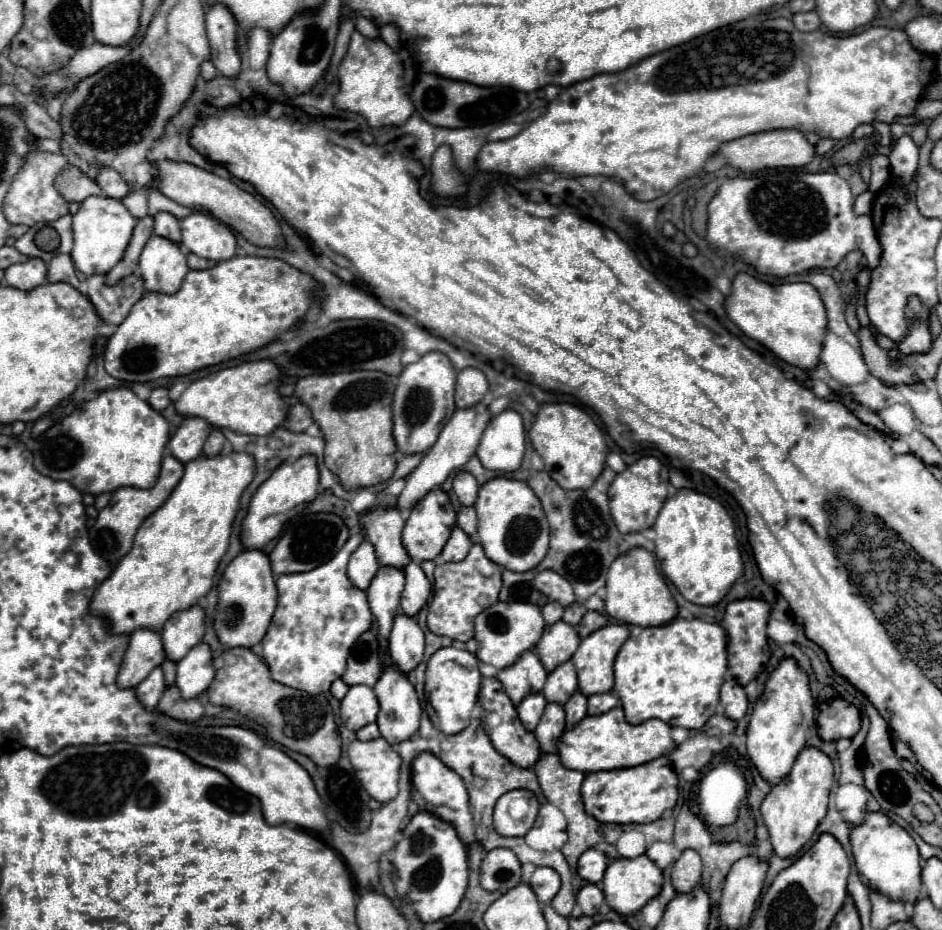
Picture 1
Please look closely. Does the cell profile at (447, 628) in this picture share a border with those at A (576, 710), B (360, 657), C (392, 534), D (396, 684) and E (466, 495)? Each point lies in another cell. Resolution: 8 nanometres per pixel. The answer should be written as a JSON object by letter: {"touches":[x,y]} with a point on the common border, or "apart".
{"A":"apart","B":"apart","C":"apart","D":"apart","E":"apart"}

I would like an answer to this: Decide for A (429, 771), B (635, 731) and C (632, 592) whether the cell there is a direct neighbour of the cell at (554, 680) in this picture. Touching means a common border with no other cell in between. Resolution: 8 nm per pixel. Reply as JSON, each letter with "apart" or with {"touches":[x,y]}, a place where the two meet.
{"A":"apart","B":"apart","C":"apart"}

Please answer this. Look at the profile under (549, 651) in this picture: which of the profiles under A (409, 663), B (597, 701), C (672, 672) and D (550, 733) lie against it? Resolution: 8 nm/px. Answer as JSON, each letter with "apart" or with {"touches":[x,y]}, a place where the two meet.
{"A":"apart","B":"apart","C":"apart","D":"apart"}

